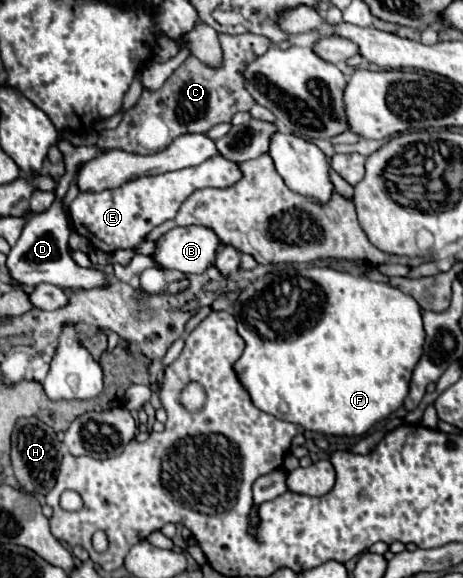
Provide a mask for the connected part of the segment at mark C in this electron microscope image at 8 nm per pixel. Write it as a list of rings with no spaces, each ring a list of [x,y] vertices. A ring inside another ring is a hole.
[[[251,32],[245,34],[219,34],[219,44],[223,50],[223,64],[219,68],[207,66],[195,56],[187,56],[185,62],[165,80],[159,90],[143,90],[139,102],[123,114],[115,132],[103,134],[97,140],[101,152],[125,150],[133,154],[155,154],[167,148],[177,136],[191,132],[207,132],[221,122],[231,122],[231,118],[241,110],[251,110],[255,98],[245,88],[247,66],[263,56],[269,48],[289,48],[291,42],[271,42],[265,36]]]

